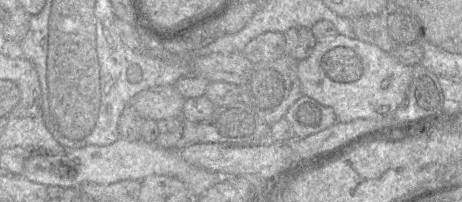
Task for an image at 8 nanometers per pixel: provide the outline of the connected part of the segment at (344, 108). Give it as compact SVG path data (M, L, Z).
M337 34L329 39L317 40L309 57L298 63L298 77L303 95L331 107L337 120L347 123L355 119L378 119L392 117L405 100L412 79L412 67L400 63L389 52L357 38Z

